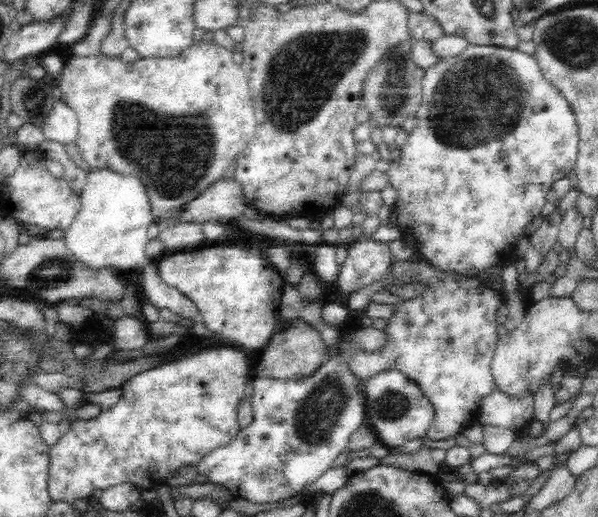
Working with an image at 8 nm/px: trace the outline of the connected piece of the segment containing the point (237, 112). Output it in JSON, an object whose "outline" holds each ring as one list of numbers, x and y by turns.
{"outline":[[201,40,194,42,193,45,190,45,176,57,146,57,134,62,124,62,118,56,110,57,101,53,90,57,67,55,65,67,58,76,61,100,76,112,76,120,78,120,76,146,80,150,79,154,84,163,91,168,108,168,116,173,138,177,138,180,142,181,146,192,148,192,152,219,159,224,160,228,178,223,177,219,181,218,181,213,185,208,183,205,191,202,202,191,209,188,212,183,221,179,227,169,233,165,232,161,237,158,238,153,244,150,244,147,250,143,250,139,256,133,257,119,253,108,251,89,243,70,233,61,232,53,232,51,228,51,228,49,225,49,222,45,217,45,213,41,205,42]]}

